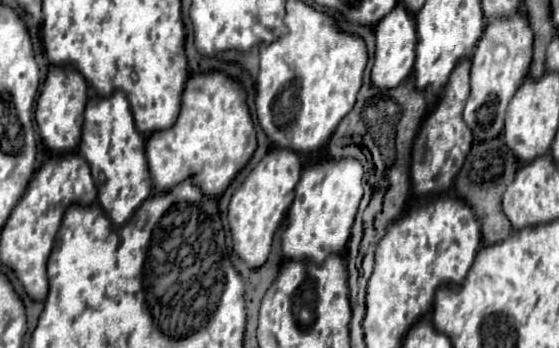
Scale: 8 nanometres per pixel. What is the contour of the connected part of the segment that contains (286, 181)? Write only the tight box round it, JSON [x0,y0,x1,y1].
[228,149,302,269]

